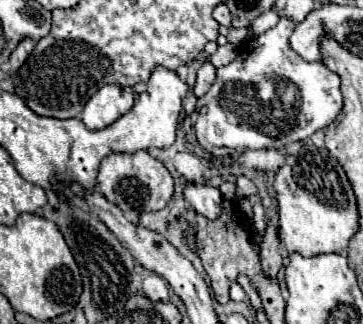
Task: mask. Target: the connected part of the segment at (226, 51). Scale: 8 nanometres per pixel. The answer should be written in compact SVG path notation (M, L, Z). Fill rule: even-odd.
M224 44L224 46L218 46L218 50L208 60L212 62L214 68L220 68L230 64L234 58L236 58L236 48L232 44Z

